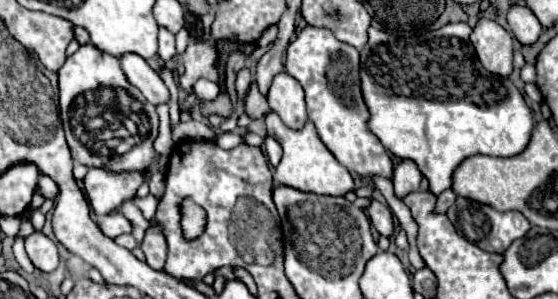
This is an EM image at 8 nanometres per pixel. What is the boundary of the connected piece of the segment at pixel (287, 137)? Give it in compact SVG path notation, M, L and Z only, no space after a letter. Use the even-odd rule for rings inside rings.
M270 111L266 115L266 129L268 129L268 135L274 137L280 143L280 147L284 149L282 159L280 159L280 163L276 167L276 173L274 173L276 183L294 187L298 191L316 193L316 195L332 195L332 197L346 195L348 191L354 189L352 175L348 173L346 167L342 167L334 159L334 155L322 143L322 139L318 137L312 121L306 121L306 125L302 129L290 129L280 121L280 117L274 111Z

